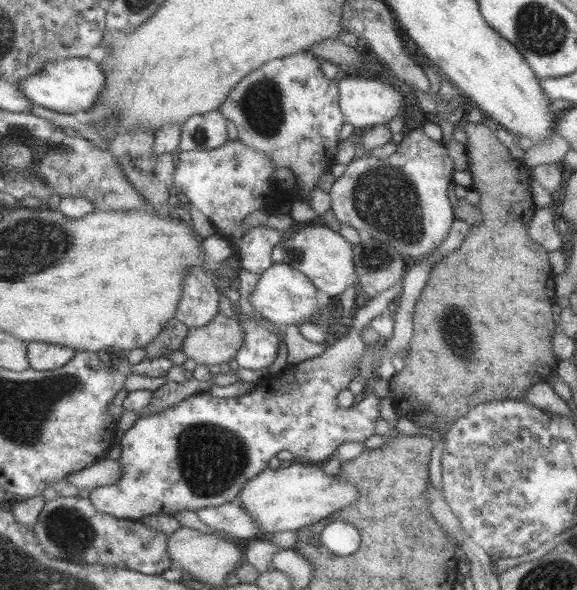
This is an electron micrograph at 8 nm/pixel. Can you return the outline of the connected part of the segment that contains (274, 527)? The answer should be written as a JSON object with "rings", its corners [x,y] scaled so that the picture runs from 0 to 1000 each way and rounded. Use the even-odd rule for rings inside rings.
{"rings":[[[504,785],[501,792],[475,797],[470,790],[454,800],[414,837],[419,858],[449,888],[452,903],[459,907],[489,902],[489,898],[515,900],[518,895],[551,885],[577,868],[610,858],[620,832],[617,822],[568,802],[546,786]]]}

